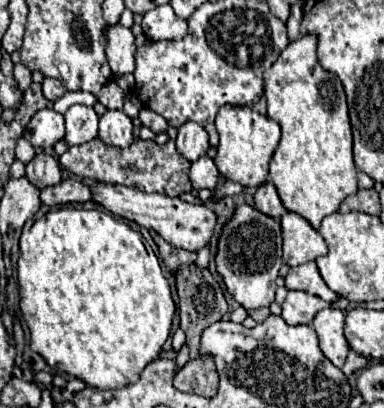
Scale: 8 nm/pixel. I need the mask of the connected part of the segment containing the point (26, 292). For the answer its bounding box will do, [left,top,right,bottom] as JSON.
[17,208,176,390]

